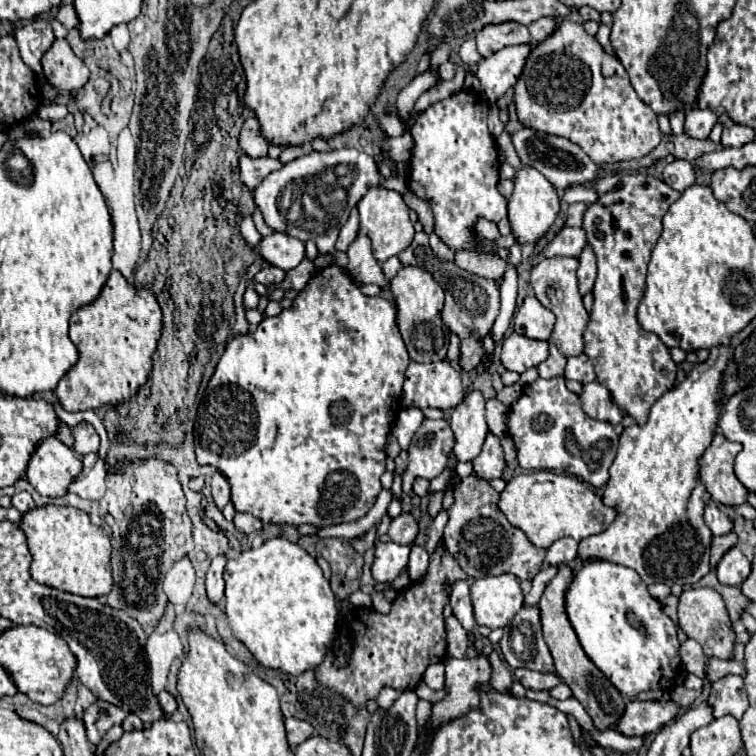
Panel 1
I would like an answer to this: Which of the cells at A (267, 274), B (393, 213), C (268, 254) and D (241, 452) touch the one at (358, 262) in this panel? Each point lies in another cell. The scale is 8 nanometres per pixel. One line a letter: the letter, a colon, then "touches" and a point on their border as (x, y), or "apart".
A: apart
B: touches (370, 245)
C: apart
D: touches (352, 278)

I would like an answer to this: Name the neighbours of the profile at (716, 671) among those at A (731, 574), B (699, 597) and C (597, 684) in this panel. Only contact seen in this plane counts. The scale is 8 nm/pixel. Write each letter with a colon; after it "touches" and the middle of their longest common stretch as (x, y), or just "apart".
A: apart
B: touches (720, 658)
C: apart

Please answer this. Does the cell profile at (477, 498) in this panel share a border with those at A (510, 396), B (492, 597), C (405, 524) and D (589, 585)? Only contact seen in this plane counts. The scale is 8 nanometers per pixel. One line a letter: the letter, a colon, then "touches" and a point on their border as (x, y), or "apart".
A: apart
B: touches (497, 575)
C: apart
D: apart

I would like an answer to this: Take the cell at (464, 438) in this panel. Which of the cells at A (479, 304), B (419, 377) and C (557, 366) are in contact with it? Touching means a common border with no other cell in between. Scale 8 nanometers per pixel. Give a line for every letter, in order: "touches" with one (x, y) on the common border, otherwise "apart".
A: apart
B: touches (461, 401)
C: apart

